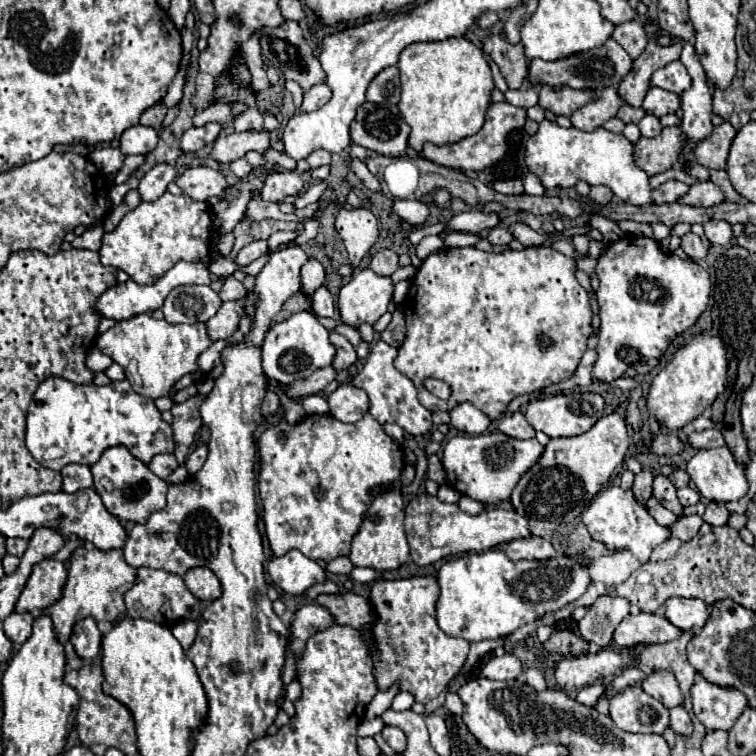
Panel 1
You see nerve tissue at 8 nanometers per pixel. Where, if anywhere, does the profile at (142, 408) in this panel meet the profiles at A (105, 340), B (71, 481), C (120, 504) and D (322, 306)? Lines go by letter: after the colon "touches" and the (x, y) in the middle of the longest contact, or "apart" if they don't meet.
A: touches (143, 395)
B: touches (76, 463)
C: touches (128, 451)
D: apart

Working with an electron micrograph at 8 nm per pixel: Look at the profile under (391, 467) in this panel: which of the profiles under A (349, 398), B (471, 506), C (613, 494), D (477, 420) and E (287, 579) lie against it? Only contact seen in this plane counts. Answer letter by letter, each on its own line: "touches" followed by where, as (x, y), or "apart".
A: touches (345, 421)
B: apart
C: apart
D: apart
E: touches (298, 551)

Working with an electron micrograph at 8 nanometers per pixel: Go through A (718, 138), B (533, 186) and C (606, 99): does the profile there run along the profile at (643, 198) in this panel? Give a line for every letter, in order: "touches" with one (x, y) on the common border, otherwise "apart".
A: apart
B: touches (537, 177)
C: touches (584, 130)

